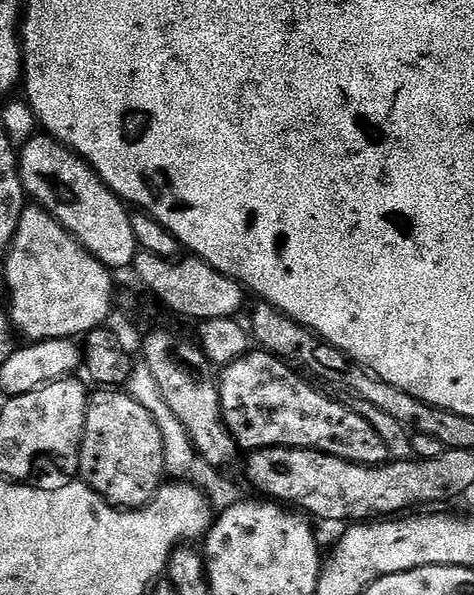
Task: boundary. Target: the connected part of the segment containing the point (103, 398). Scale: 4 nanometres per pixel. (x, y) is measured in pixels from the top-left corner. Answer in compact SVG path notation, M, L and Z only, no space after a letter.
M101 387L90 392L77 469L80 480L92 487L110 505L119 509L139 509L148 505L167 477L163 435L159 435L159 427L151 411L147 411L147 407L143 407L143 403L139 403L129 392L117 387Z

